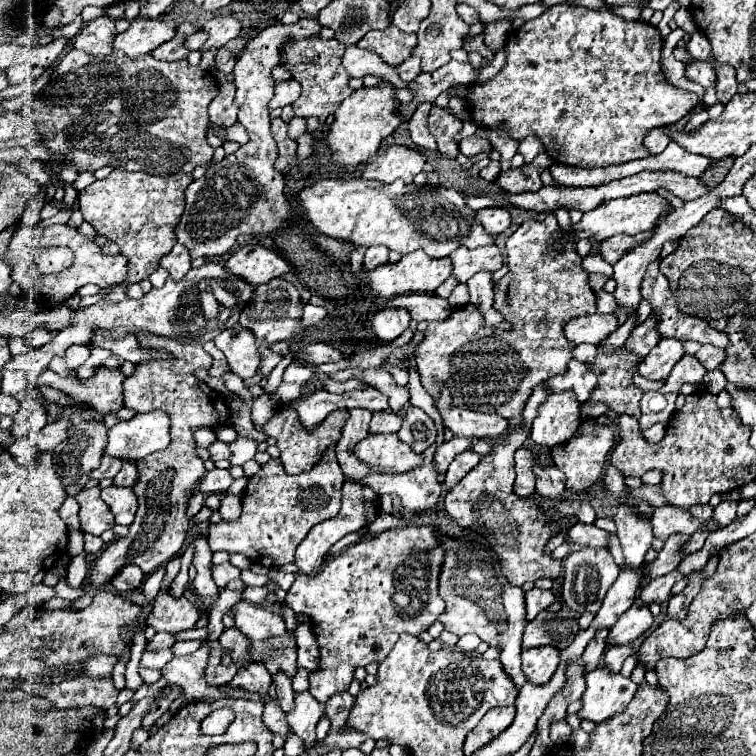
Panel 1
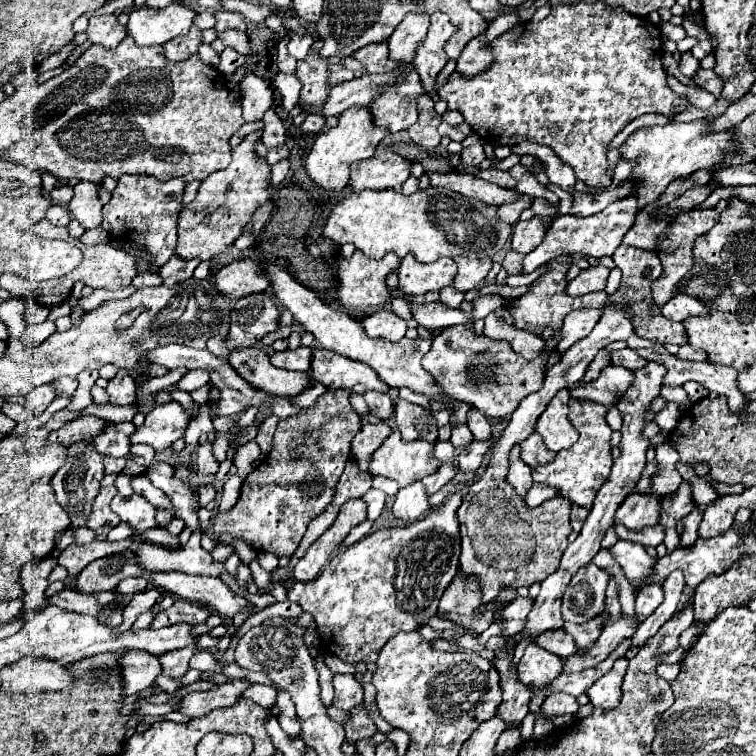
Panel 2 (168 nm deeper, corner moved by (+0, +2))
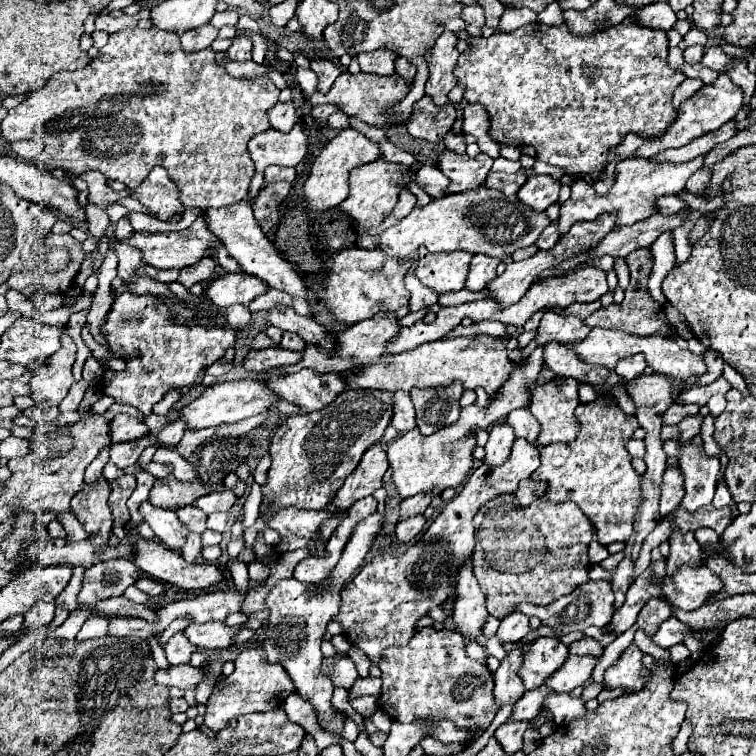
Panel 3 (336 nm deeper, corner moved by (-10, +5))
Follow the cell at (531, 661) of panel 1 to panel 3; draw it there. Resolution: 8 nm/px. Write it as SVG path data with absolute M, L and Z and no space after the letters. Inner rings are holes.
M538 637L530 649L524 653L522 669L518 671L526 689L536 689L546 683L546 677L552 677L562 661L568 657L568 647L554 637Z

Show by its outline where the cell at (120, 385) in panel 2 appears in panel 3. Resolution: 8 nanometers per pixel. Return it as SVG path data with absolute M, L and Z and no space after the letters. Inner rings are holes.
M122 293L114 299L102 333L114 353L140 353L126 359L126 371L116 373L110 381L102 381L102 391L114 397L116 403L132 405L144 415L152 413L152 405L160 401L168 389L198 383L200 369L218 361L228 347L236 347L238 343L238 331L234 329L174 325L168 307L160 305L154 295L140 297L132 293Z

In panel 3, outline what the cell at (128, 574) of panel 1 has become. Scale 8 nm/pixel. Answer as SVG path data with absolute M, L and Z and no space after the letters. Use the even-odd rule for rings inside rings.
M140 577L140 579L138 579L134 585L136 585L140 591L148 593L150 597L156 597L156 595L160 595L160 593L164 591L164 585L162 585L160 581L150 579L150 577Z

